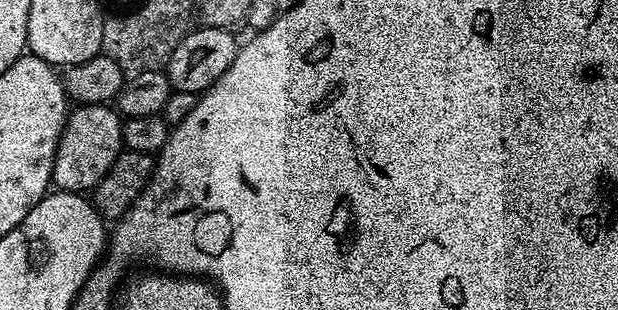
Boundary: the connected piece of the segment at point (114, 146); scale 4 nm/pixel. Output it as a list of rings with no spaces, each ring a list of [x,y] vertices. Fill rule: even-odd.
[[[105,103],[83,104],[74,109],[67,115],[66,125],[62,127],[62,139],[58,141],[58,153],[54,159],[52,184],[55,189],[64,192],[86,194],[110,173],[111,166],[124,150],[122,142],[124,120],[113,107]]]

